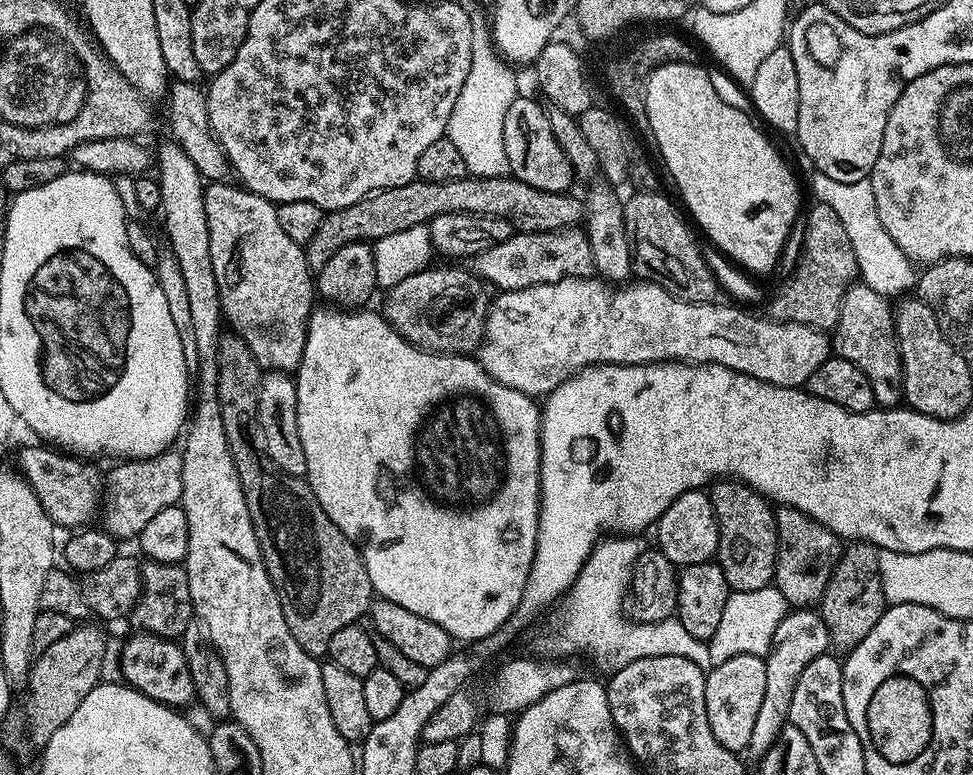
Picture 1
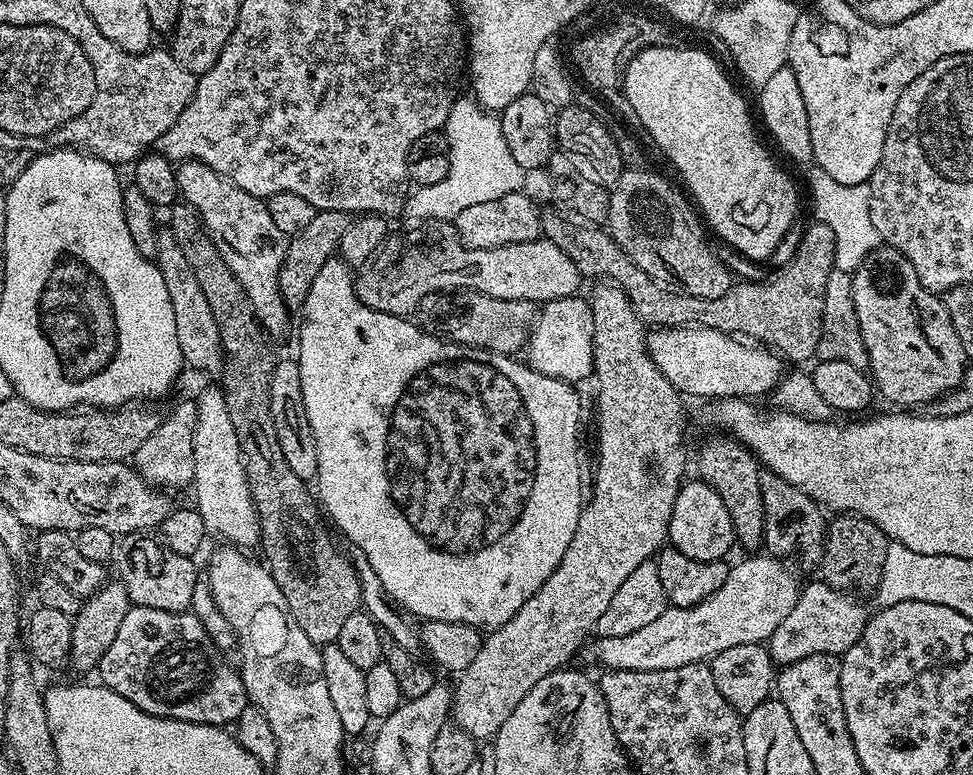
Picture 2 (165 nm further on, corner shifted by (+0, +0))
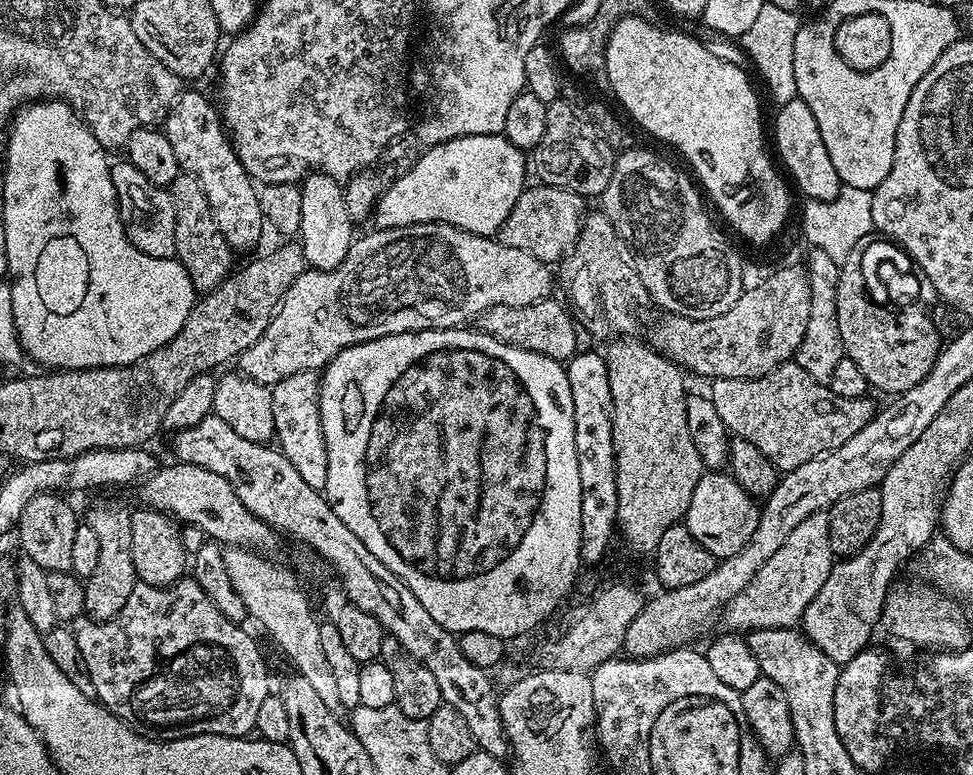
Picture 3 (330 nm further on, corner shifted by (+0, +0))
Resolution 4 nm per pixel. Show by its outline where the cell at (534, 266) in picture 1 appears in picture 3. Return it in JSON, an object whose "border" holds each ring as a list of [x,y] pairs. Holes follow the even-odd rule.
{"border":[[[411,224],[410,226],[402,226],[401,228],[381,228],[379,230],[372,230],[372,233],[369,236],[364,236],[361,238],[353,239],[350,250],[346,254],[346,258],[342,263],[339,264],[334,270],[329,272],[323,272],[317,268],[308,268],[305,272],[295,280],[294,283],[290,286],[290,290],[286,290],[286,294],[280,300],[280,306],[277,308],[273,316],[270,317],[266,330],[262,334],[262,338],[258,338],[258,342],[254,342],[254,346],[250,346],[250,350],[246,350],[240,357],[238,357],[238,368],[243,375],[248,376],[252,380],[257,380],[259,384],[267,384],[269,386],[282,382],[282,378],[290,378],[290,374],[298,374],[299,372],[316,372],[317,370],[323,369],[325,364],[329,364],[334,357],[344,348],[349,348],[355,344],[361,344],[362,342],[370,342],[374,338],[382,338],[383,336],[389,336],[390,334],[406,334],[407,332],[424,332],[428,328],[454,328],[465,323],[464,320],[467,316],[475,317],[481,312],[490,310],[490,306],[530,306],[534,302],[539,300],[547,300],[553,295],[552,292],[552,274],[554,278],[554,272],[549,265],[543,264],[538,258],[534,258],[534,254],[526,254],[526,250],[514,250],[513,248],[507,248],[504,244],[500,243],[499,239],[490,237],[490,236],[475,236],[470,234],[466,230],[461,228],[455,228],[449,224]]]}

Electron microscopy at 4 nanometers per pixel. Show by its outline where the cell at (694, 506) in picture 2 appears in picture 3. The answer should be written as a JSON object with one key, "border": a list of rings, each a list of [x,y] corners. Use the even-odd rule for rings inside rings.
{"border":[[[708,470],[698,478],[698,486],[694,486],[694,495],[690,497],[690,506],[682,522],[710,554],[723,558],[738,554],[738,550],[750,542],[750,534],[758,530],[760,509],[757,497],[746,494],[727,471]]]}

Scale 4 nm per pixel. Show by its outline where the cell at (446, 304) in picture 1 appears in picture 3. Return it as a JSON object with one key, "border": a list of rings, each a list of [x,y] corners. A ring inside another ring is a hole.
{"border":[[[556,298],[539,300],[530,306],[490,306],[490,310],[479,313],[478,328],[479,331],[490,334],[507,344],[537,352],[546,358],[567,362],[576,355],[578,345],[576,345],[577,321],[573,313],[567,307],[565,308],[556,301]]]}

